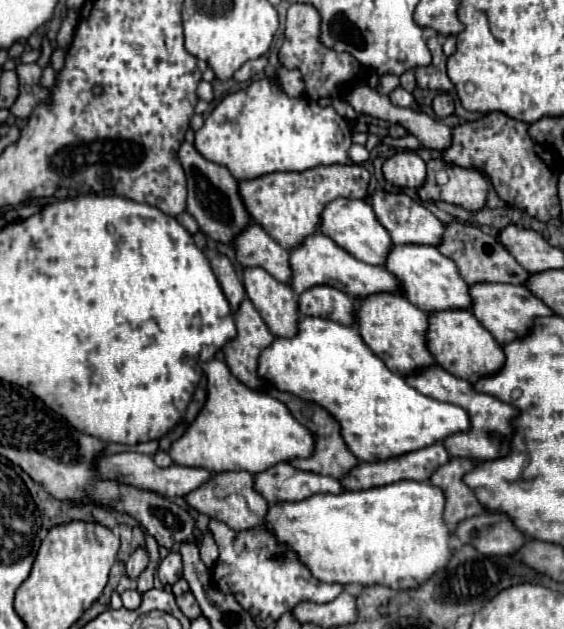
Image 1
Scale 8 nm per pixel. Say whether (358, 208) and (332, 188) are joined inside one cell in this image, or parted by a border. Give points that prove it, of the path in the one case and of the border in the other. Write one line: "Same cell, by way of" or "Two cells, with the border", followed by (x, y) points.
Two cells, with the border (320, 230), (322, 213), (324, 212), (326, 205), (330, 204), (330, 201), (338, 200), (340, 197), (345, 197), (346, 199), (367, 198)

